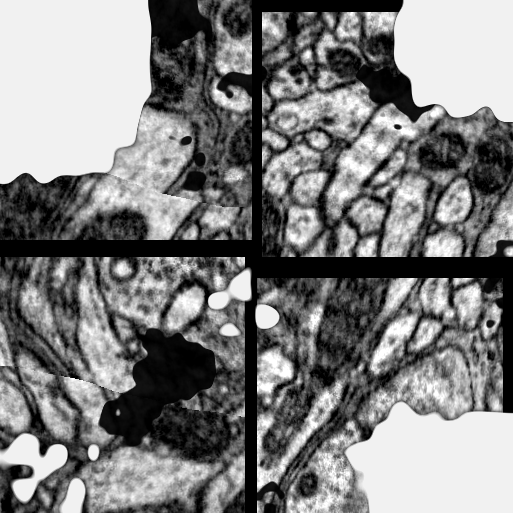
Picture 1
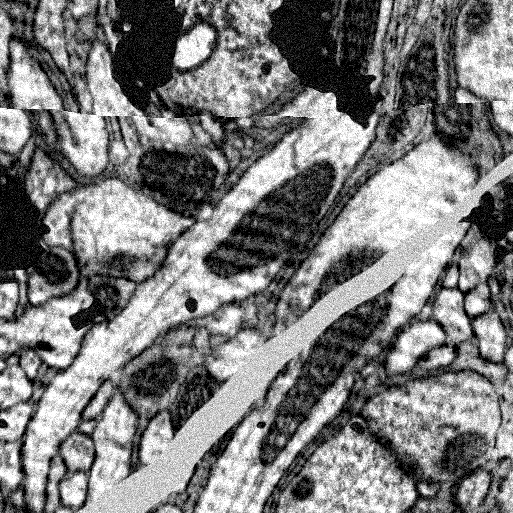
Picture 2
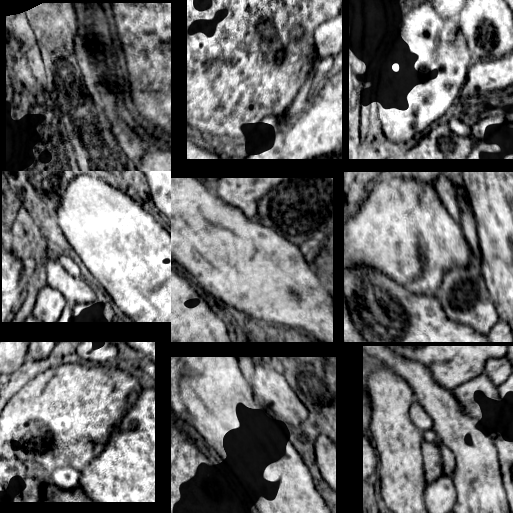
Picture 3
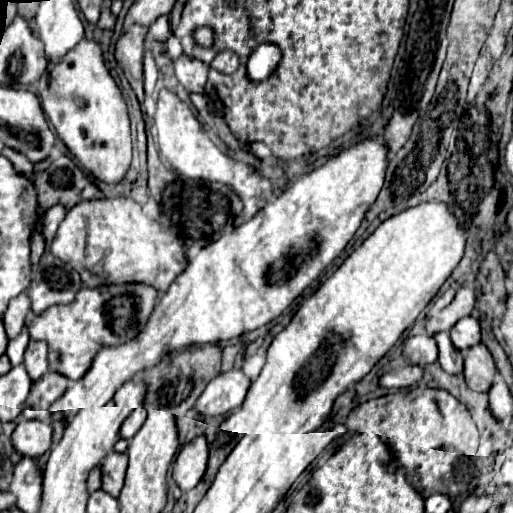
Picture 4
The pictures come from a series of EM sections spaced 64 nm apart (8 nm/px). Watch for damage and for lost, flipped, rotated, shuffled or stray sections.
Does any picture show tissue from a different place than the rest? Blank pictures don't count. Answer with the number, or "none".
none

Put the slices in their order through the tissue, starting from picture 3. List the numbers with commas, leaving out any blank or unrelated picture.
3, 4, 2, 1

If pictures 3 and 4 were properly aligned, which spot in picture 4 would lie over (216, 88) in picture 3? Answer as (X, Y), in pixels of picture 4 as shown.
(317, 110)

